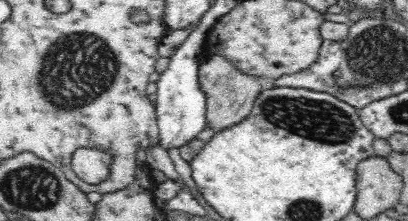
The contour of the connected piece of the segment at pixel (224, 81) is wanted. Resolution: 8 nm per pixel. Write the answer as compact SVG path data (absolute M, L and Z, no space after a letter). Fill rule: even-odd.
M214 57L212 61L206 61L206 65L198 69L196 79L198 79L198 89L204 95L204 103L206 103L206 115L204 115L206 129L212 131L212 137L244 121L250 115L260 91L266 87L266 83L262 83L260 79L252 79L236 73L236 69L232 69L232 65L228 65L222 57Z

